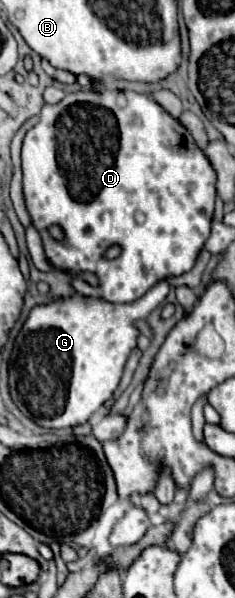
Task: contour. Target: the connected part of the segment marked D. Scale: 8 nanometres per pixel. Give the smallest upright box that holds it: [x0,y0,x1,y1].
[21,89,217,303]

